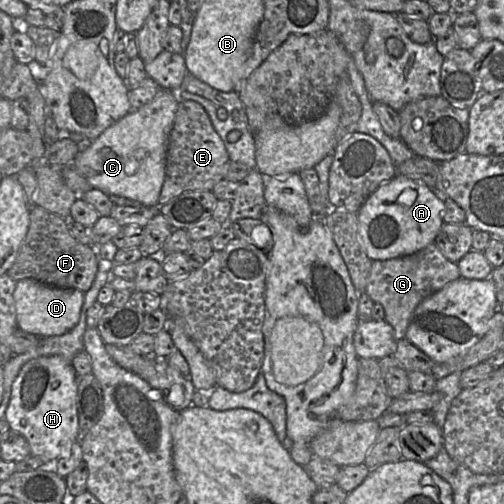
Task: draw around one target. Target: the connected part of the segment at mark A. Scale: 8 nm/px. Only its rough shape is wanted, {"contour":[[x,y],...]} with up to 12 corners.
{"contour":[[396,174],[357,213],[367,256],[414,254],[444,225],[444,198]]}

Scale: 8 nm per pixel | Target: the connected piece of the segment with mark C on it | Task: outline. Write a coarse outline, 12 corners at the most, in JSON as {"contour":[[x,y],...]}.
{"contour":[[155,98],[72,165],[94,189],[159,206],[179,102]]}

